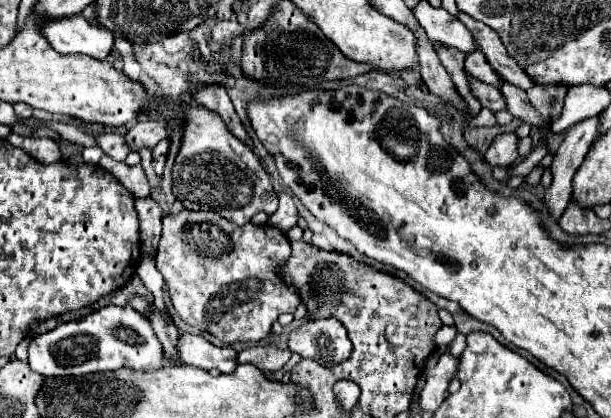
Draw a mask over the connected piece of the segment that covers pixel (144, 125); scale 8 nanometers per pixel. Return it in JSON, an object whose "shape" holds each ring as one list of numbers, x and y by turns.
{"shape":[[147,120,147,122,137,122,137,126,125,134,129,146,133,150,137,150,139,146,157,146,161,140,169,138,169,128,167,124,163,122,157,122,157,120]]}

